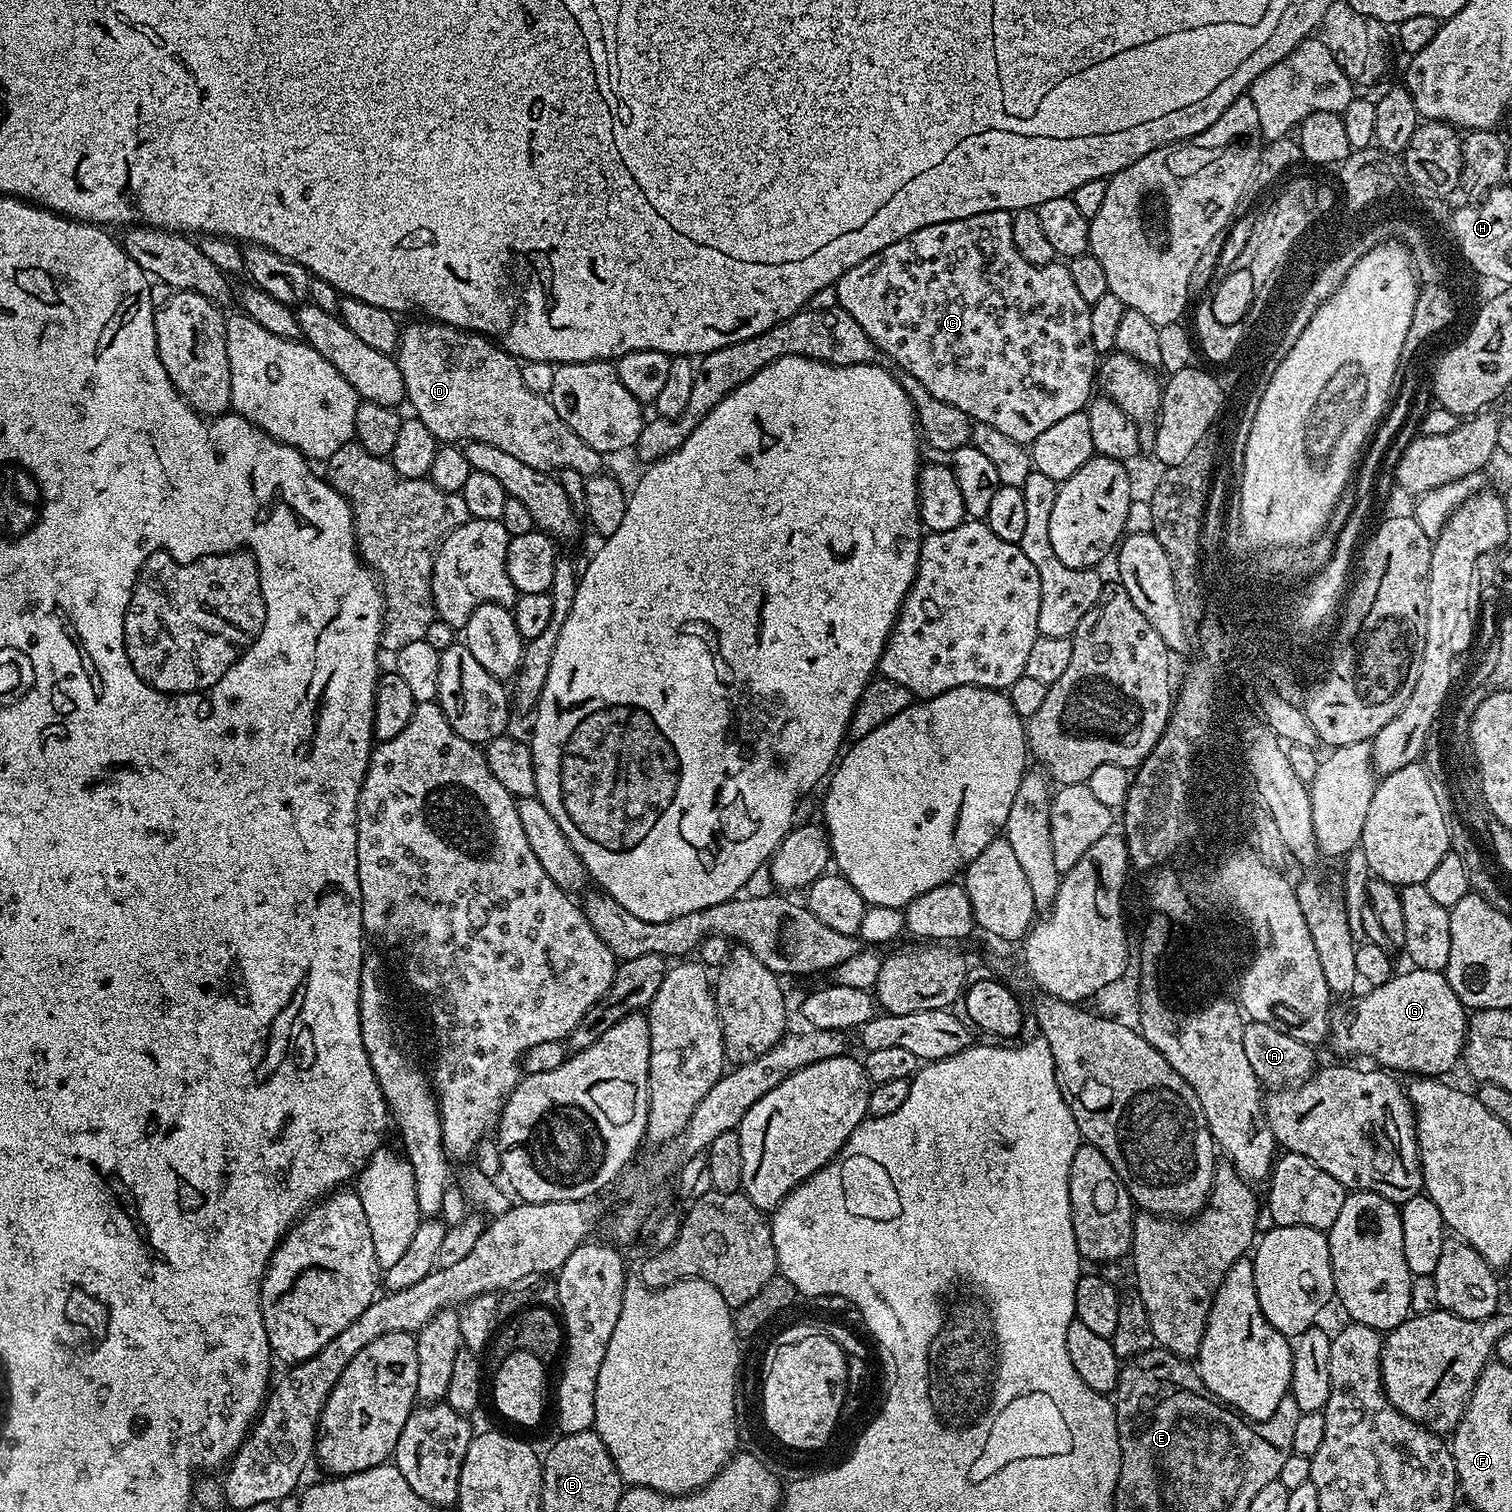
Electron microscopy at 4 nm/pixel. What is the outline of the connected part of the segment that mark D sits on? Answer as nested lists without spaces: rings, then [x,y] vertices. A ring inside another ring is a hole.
[[[420,322],[424,324],[404,324],[400,329],[400,344],[394,353],[396,364],[402,370],[404,395],[407,403],[412,403],[415,419],[420,420],[440,442],[482,442],[486,446],[498,446],[505,454],[534,466],[534,470],[555,473],[569,468],[578,470],[585,478],[601,471],[605,457],[598,450],[586,446],[554,410],[547,395],[526,387],[522,380],[521,365],[517,357],[493,342],[489,337],[466,328],[455,328],[449,324]]]

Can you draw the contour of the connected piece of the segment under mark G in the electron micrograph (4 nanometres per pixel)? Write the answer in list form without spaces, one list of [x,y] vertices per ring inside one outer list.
[[[1415,966],[1409,969],[1409,972],[1397,971],[1386,983],[1367,989],[1368,993],[1357,1002],[1352,1012],[1352,1021],[1337,1032],[1335,1029],[1336,1048],[1344,1056],[1373,1056],[1380,1063],[1377,1065],[1384,1070],[1440,1078],[1445,1075],[1443,1072],[1450,1071],[1461,1059],[1464,1041],[1468,1038],[1469,1013],[1458,994],[1454,994],[1443,972],[1422,970]]]

